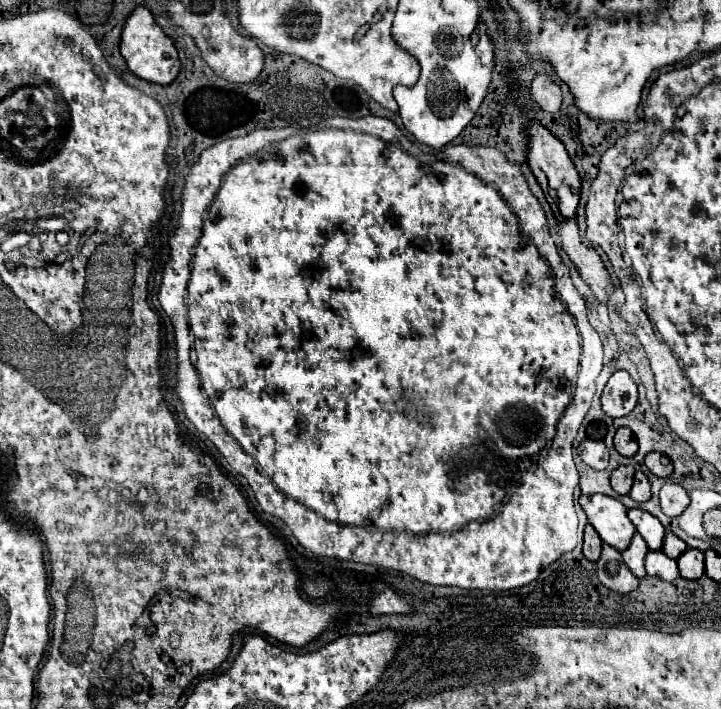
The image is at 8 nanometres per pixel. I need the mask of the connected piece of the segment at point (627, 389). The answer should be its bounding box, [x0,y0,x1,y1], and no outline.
[601,370,637,418]

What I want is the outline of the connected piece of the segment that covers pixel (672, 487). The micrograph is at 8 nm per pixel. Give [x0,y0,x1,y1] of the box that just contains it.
[659,482,689,518]

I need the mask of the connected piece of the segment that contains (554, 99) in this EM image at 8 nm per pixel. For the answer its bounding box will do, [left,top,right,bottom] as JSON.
[531,72,561,112]

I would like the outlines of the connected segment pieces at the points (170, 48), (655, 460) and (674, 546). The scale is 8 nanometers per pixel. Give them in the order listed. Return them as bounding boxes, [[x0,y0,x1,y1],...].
[[121,6,181,86],[645,452,673,478],[663,532,687,560]]

